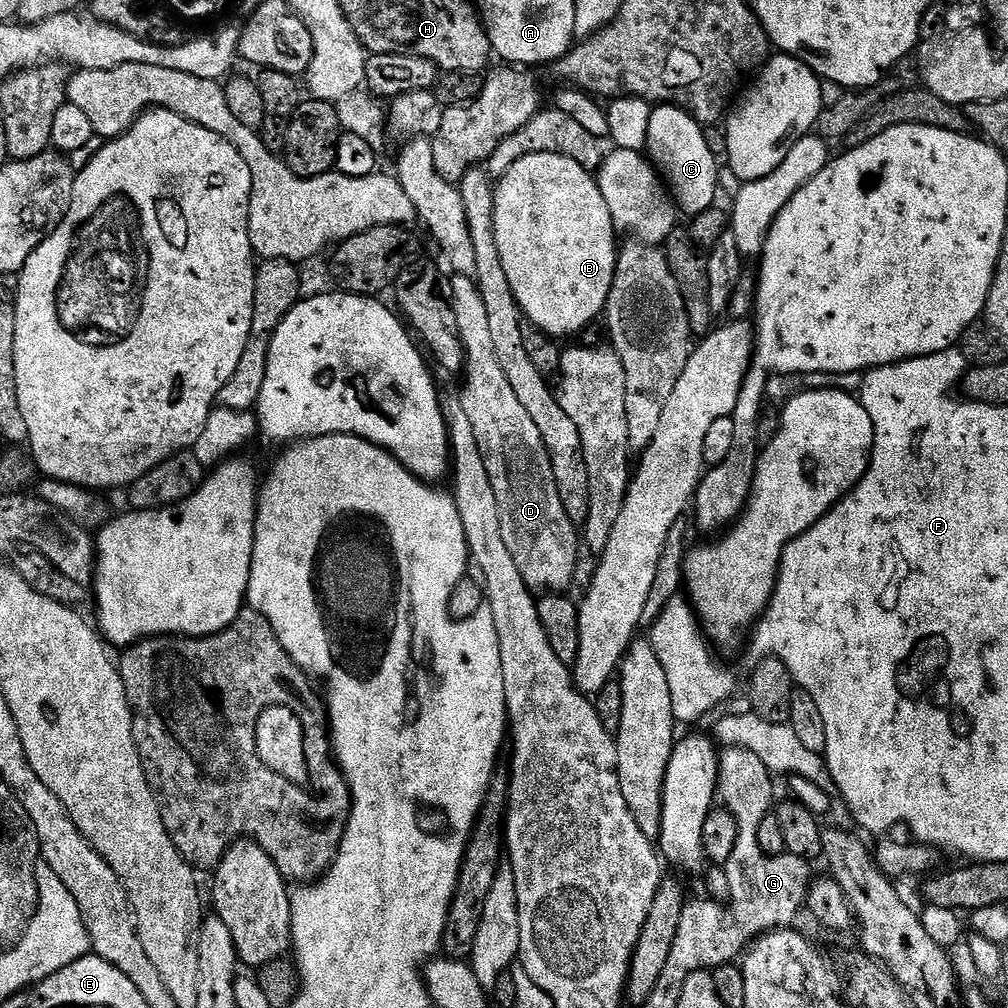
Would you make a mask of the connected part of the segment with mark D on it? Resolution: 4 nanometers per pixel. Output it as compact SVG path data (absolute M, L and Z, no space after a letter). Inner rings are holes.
M456 274L451 277L451 281L452 305L458 321L458 334L464 347L464 389L458 393L458 399L462 410L466 410L466 418L470 418L474 438L478 438L478 450L482 450L482 458L486 462L486 474L490 474L490 486L494 486L498 518L502 522L502 538L510 549L510 554L514 554L514 563L518 565L518 571L522 573L528 588L540 594L563 593L576 576L576 551L582 548L577 525L572 524L570 518L566 518L566 510L562 510L562 498L558 498L558 486L554 482L554 470L550 466L546 442L542 442L538 426L534 426L530 414L526 414L522 402L518 402L514 389L498 362L498 354L494 354L490 314L486 314L480 287L472 276Z

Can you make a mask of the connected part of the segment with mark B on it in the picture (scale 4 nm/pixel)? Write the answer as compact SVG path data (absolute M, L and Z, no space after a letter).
M530 154L526 158L518 158L510 170L495 185L496 201L494 202L494 238L498 238L498 254L502 258L502 266L506 269L506 278L510 278L510 290L514 290L514 298L518 302L521 312L527 323L538 326L547 336L560 338L559 336L572 336L580 334L589 324L597 323L602 313L608 307L608 295L612 289L612 283L616 277L616 257L618 255L618 233L610 206L606 206L606 198L602 198L597 177L587 172L578 162L570 158L562 158L562 154Z

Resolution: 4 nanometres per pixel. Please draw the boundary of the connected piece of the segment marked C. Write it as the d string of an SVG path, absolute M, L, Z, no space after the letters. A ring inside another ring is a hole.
M661 104L653 107L648 113L648 143L646 145L646 155L652 162L653 168L660 173L660 179L670 189L677 209L686 214L685 217L691 218L710 210L717 203L716 191L721 191L720 182L721 165L718 157L710 154L710 146L706 146L704 128L686 110L682 110L673 104Z

